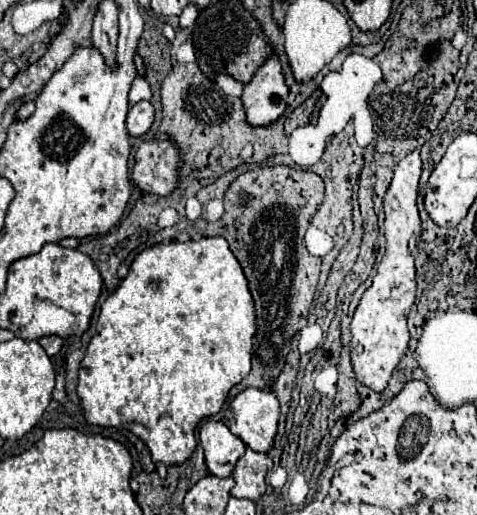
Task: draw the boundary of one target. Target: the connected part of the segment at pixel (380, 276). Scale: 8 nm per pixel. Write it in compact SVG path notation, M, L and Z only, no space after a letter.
M420 150L410 152L394 170L394 178L384 196L386 251L374 276L374 282L364 292L350 324L352 330L350 358L356 380L372 388L374 392L382 392L386 388L392 370L408 350L406 316L410 314L416 300L416 274L414 274L414 258L418 252L416 232L422 230L416 206L420 174L422 174Z

